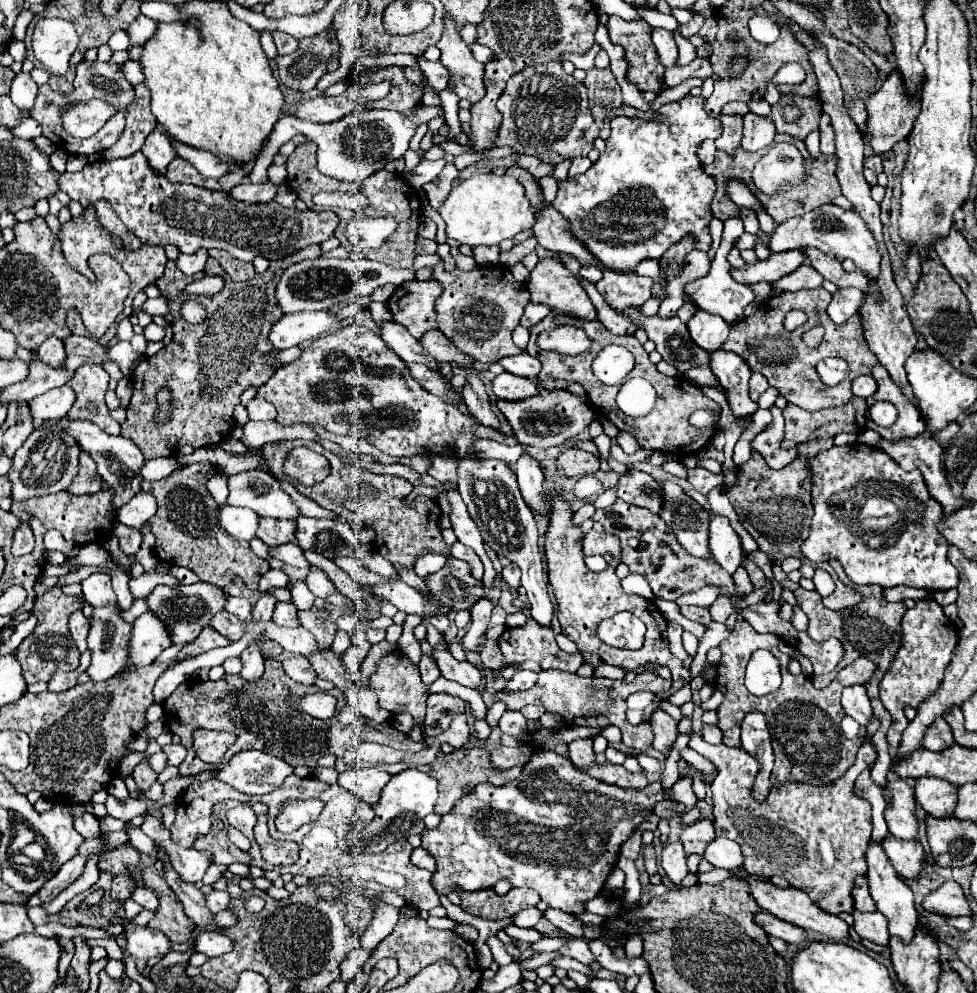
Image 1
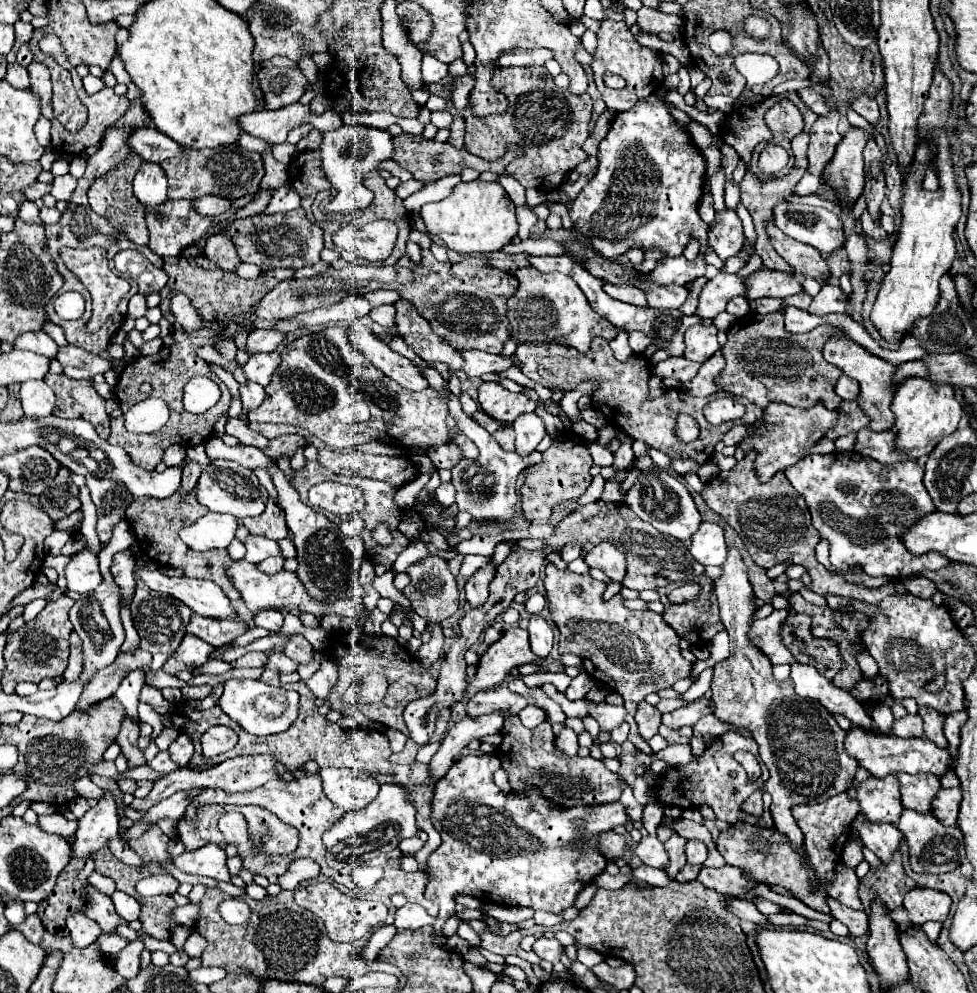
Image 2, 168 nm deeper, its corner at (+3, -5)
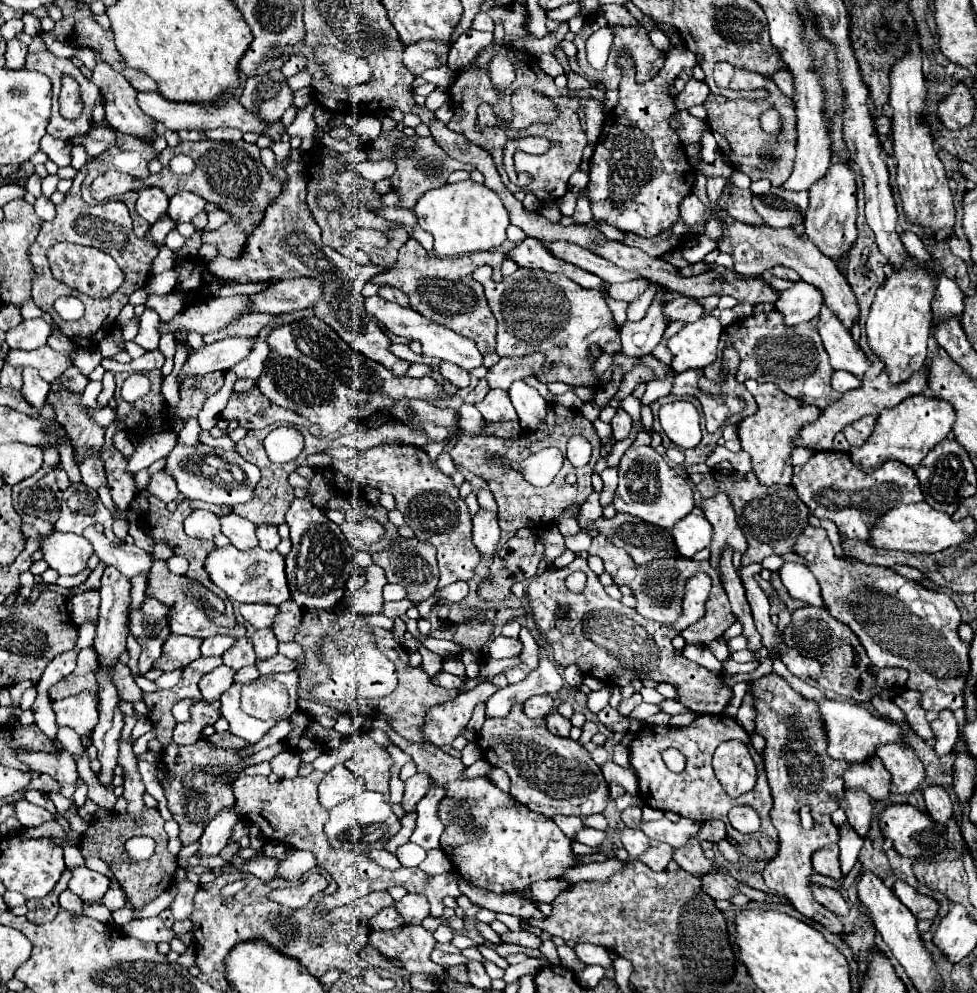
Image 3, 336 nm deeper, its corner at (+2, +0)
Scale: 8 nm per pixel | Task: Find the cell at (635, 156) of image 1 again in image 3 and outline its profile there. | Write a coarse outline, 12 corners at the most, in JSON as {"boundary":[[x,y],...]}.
{"boundary":[[685,46],[619,102],[591,156],[593,220],[653,238],[679,220],[695,168],[669,86]]}

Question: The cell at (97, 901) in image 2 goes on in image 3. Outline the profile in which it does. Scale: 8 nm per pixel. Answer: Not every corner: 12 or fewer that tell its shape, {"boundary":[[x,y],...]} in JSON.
{"boundary":[[73,866],[69,888],[87,904],[101,904],[109,878]]}

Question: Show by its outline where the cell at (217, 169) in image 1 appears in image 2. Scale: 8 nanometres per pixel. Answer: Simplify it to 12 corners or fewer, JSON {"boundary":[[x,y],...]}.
{"boundary":[[154,125],[136,129],[130,147],[142,159],[162,163],[182,147]]}

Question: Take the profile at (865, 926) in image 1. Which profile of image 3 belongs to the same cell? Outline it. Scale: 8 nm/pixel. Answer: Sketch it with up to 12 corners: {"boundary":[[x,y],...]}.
{"boundary":[[811,884],[813,898],[833,914],[849,912],[841,892]]}

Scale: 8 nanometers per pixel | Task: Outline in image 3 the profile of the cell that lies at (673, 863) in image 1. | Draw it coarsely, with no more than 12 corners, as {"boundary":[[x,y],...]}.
{"boundary":[[623,828],[623,848],[641,856],[649,848],[649,838],[641,830]]}

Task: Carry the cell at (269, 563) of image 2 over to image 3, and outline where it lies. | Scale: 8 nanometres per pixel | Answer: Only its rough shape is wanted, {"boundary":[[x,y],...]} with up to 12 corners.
{"boundary":[[257,526],[263,550],[275,550],[281,542],[275,526]]}

